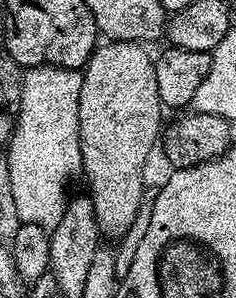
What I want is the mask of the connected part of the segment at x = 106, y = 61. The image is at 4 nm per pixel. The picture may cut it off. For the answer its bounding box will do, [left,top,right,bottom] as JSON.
[80,41,164,241]

